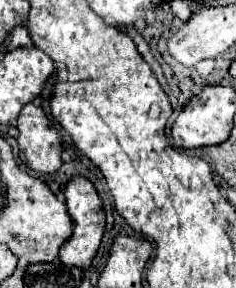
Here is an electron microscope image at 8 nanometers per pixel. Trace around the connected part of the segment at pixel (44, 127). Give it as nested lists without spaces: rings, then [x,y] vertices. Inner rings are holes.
[[[27,103],[19,117],[17,117],[17,143],[19,143],[19,149],[23,151],[25,155],[25,165],[29,169],[33,169],[35,173],[55,173],[59,167],[61,167],[61,139],[59,139],[59,133],[57,129],[51,125],[51,121],[47,119],[47,115],[43,113],[43,109],[35,103]]]

